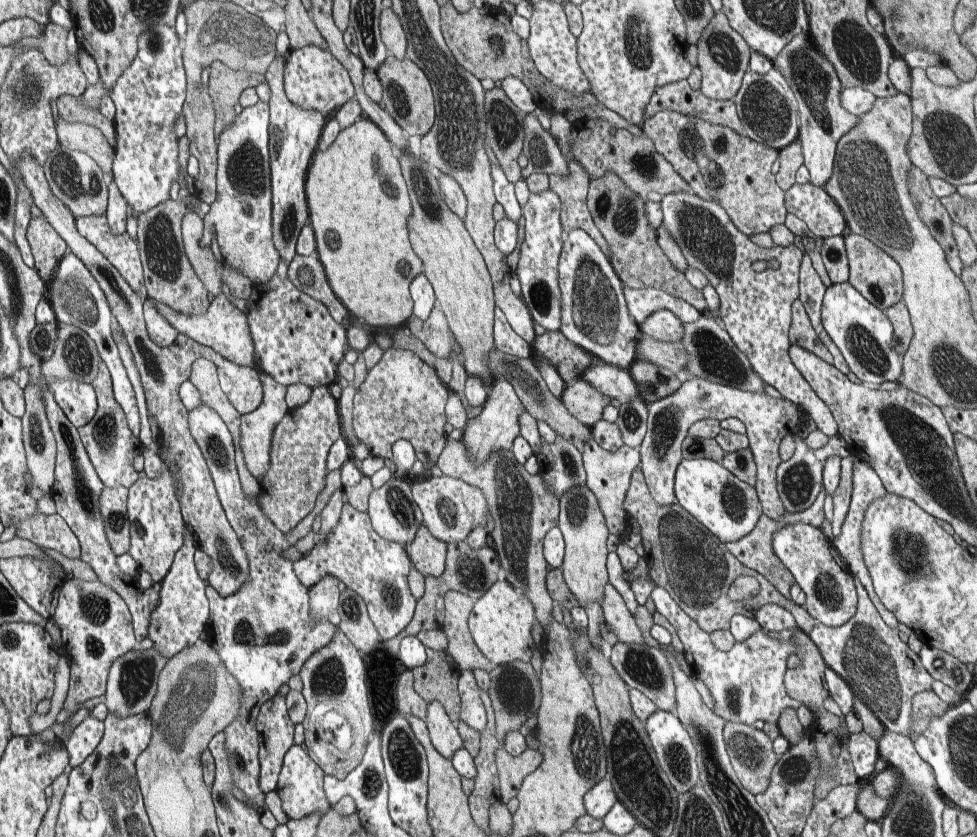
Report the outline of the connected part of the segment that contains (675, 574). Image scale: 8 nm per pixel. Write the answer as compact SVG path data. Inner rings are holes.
M640 466L636 467L631 474L631 481L629 489L627 490L624 502L624 510L628 517L635 517L640 524L641 536L644 536L644 522L648 528L654 528L658 534L658 542L662 546L662 554L660 556L664 560L664 570L666 570L666 582L668 584L660 584L660 580L656 580L656 584L664 587L676 601L676 604L682 608L692 620L698 623L698 626L711 635L714 631L728 631L730 628L730 621L734 615L742 615L751 619L755 618L756 612L765 604L774 603L784 608L794 616L798 628L804 631L807 635L814 628L820 624L815 618L809 615L809 612L801 606L798 606L794 601L787 599L777 591L759 572L752 570L750 567L743 565L729 550L717 536L714 536L703 524L700 524L680 503L674 502L669 505L660 506L651 496L651 492L647 487L645 476L642 474ZM750 575L757 578L760 583L761 590L755 598L744 601L732 601L728 597L728 588L730 584L738 578L738 576Z

